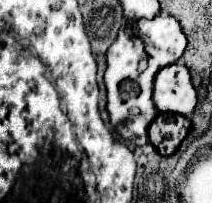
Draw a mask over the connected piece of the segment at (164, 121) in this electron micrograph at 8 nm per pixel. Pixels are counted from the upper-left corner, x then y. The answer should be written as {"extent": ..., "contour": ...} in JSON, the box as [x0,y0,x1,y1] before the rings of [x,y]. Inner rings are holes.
{"extent":[149,113,189,155],"contour":[[[159,113],[149,125],[149,143],[157,149],[157,153],[173,155],[189,127],[189,119],[179,113]]]}

